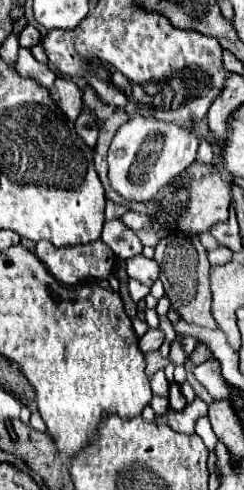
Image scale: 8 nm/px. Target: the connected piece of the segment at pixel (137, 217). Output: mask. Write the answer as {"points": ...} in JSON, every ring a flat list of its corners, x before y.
{"points":[[128,211,126,215,120,217,120,221,122,221,126,227,130,227,132,231,138,231,138,229,142,229,142,227,148,223,148,217,146,217,146,215,140,215,140,213,136,213,136,211]]}

